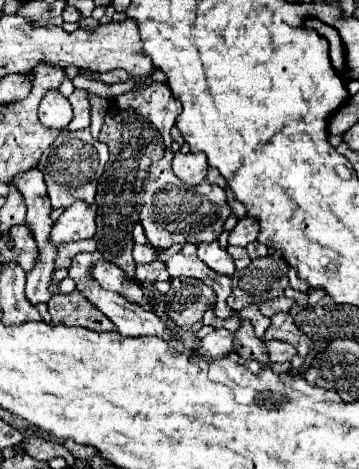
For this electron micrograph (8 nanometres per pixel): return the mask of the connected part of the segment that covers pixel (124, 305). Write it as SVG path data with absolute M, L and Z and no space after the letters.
M96 250L90 253L79 253L73 257L68 275L70 275L70 279L74 279L76 289L78 289L82 295L86 295L86 299L88 299L94 307L98 307L98 309L116 325L116 329L118 329L122 335L128 335L128 337L156 335L156 337L162 337L162 339L166 339L166 341L168 341L168 339L174 339L174 337L176 337L176 331L170 331L170 329L164 325L164 321L158 319L152 311L144 311L140 305L130 303L126 297L122 297L122 295L118 295L118 293L114 293L114 291L102 289L96 281L92 281L92 277L89 275L89 266L103 259L102 253Z

